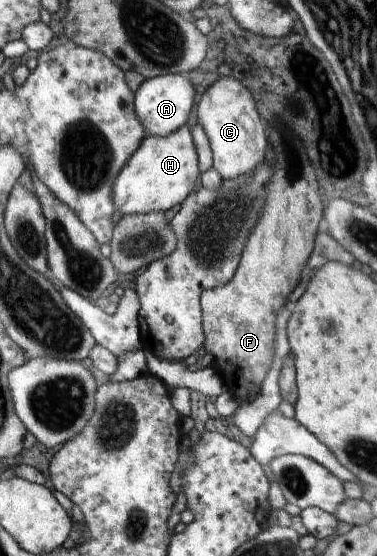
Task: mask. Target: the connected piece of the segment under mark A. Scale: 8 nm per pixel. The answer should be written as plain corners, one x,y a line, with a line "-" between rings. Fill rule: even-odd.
167,74
142,81
134,93
134,114
150,136
170,136
186,123
194,108
196,91
189,78
182,74

